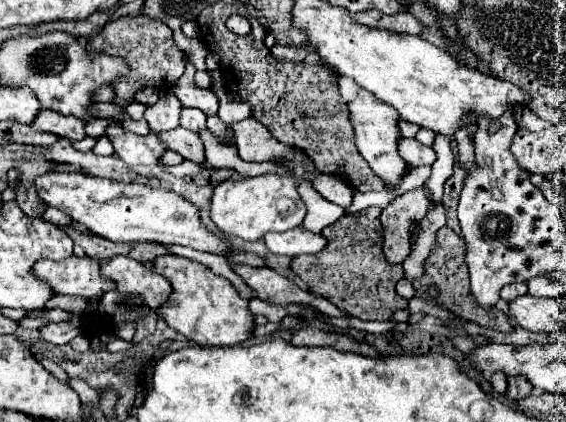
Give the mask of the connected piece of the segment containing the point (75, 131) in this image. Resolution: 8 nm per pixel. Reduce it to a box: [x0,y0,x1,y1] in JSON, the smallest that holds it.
[30,109,86,141]

